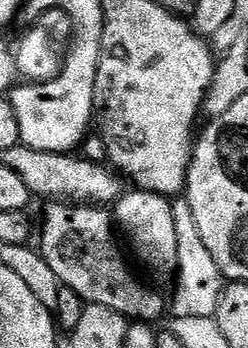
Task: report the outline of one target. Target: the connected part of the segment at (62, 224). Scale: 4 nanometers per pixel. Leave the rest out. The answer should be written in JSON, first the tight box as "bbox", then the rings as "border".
{"bbox":[39,202,167,324],"border":[[[49,202],[46,207],[45,223],[39,226],[39,253],[62,287],[77,293],[85,304],[111,308],[111,312],[119,312],[137,324],[157,324],[167,314],[166,295],[164,298],[144,286],[129,267],[117,243],[114,215],[108,209],[68,202]]]}

